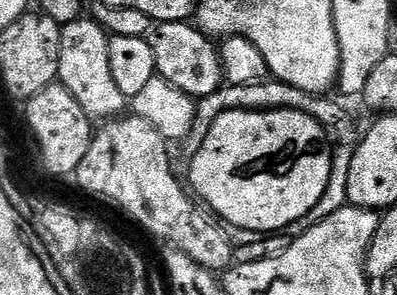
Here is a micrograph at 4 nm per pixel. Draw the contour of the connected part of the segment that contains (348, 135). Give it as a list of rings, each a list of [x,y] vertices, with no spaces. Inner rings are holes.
[[[276,78],[260,80],[247,86],[235,86],[234,84],[226,83],[198,103],[197,117],[191,126],[191,130],[185,135],[183,147],[186,148],[186,153],[197,152],[199,146],[203,146],[203,142],[215,122],[215,118],[219,118],[225,112],[230,112],[236,108],[254,108],[256,112],[267,112],[275,108],[291,108],[311,114],[325,128],[325,135],[333,153],[333,173],[327,182],[327,190],[323,190],[323,198],[319,198],[315,210],[311,210],[302,220],[291,222],[288,226],[287,232],[291,237],[302,236],[307,230],[311,230],[311,226],[323,222],[323,218],[331,218],[331,214],[335,214],[335,210],[346,207],[347,204],[347,174],[351,170],[353,151],[357,149],[359,131],[357,132],[357,124],[353,121],[352,114],[340,104],[342,101],[340,99],[337,99],[338,101],[332,100],[331,97],[332,95],[329,94],[299,90],[295,86]]]

